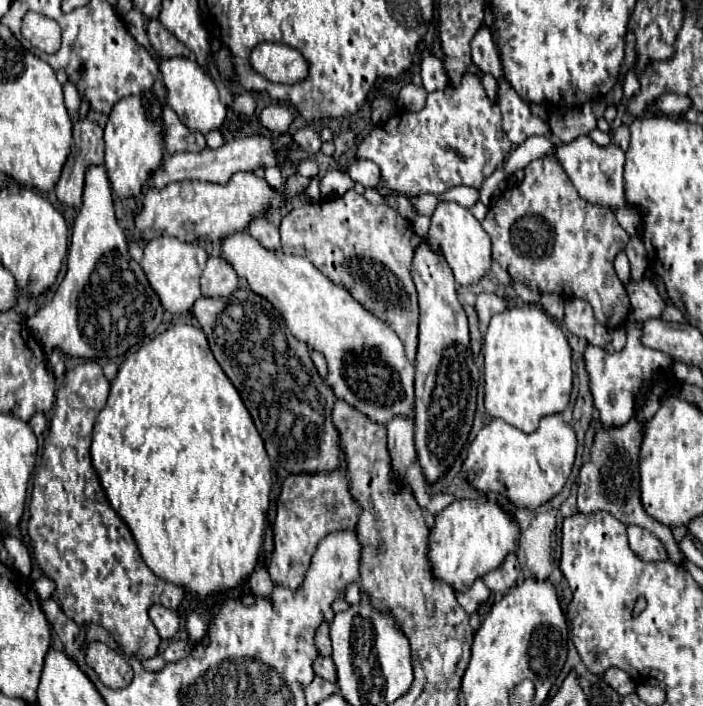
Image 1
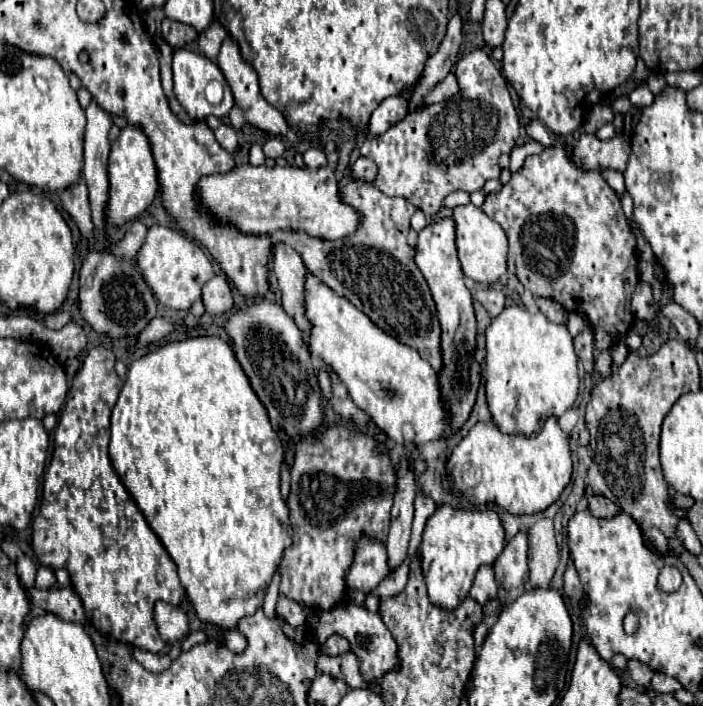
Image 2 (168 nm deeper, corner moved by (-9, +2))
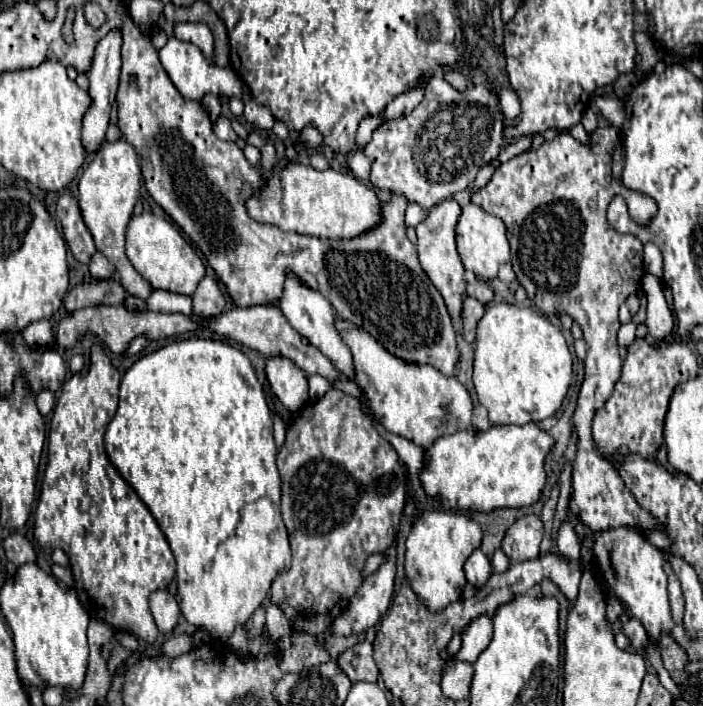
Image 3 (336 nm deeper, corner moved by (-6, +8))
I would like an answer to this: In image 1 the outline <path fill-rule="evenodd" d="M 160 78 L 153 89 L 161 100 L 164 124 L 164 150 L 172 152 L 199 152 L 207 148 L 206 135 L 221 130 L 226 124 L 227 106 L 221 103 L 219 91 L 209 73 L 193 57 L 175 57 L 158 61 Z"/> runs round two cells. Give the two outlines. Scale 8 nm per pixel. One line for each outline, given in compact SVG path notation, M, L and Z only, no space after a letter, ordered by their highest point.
M193 57L162 59L158 61L158 68L166 89L166 101L183 125L190 128L191 132L202 135L221 130L226 124L228 108L221 103L219 91L209 73L201 68Z
M157 78L153 89L157 92L161 100L163 109L164 124L164 150L165 153L172 152L199 152L207 148L206 135L202 133L191 132L190 128L179 121L175 111L169 107L166 101L166 89L162 78Z

